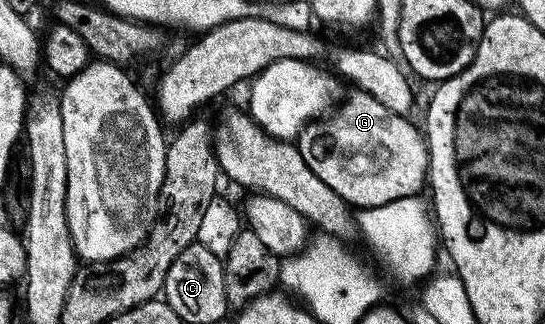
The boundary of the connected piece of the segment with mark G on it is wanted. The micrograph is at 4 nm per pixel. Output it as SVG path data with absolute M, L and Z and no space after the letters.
M361 91L352 92L347 95L346 102L344 97L333 112L311 121L298 134L296 144L304 163L308 163L313 173L325 185L332 187L332 191L336 191L336 195L340 195L347 205L359 210L378 208L405 197L418 197L427 184L430 172L430 152L423 130L419 126L417 129L409 121L409 116L388 111L380 99L374 99L372 95Z

